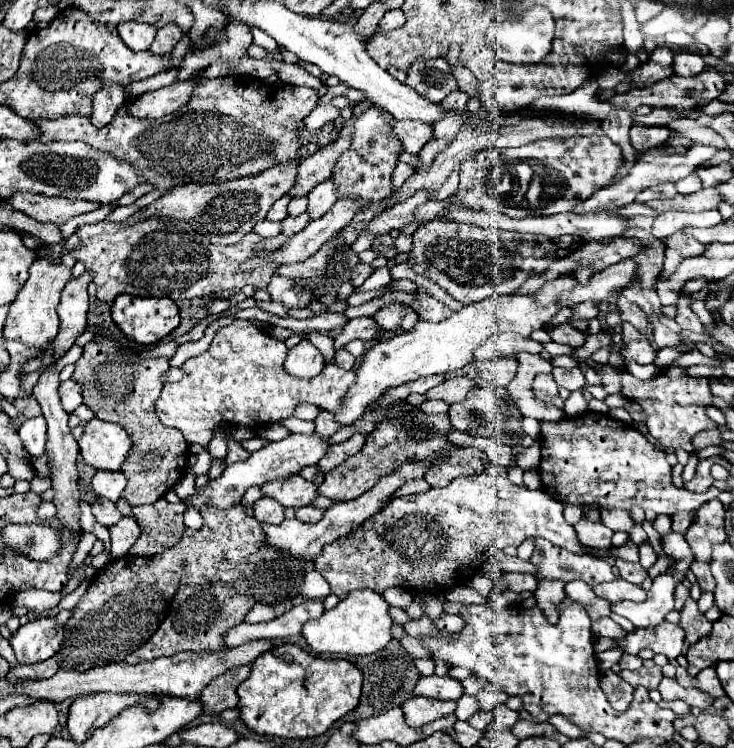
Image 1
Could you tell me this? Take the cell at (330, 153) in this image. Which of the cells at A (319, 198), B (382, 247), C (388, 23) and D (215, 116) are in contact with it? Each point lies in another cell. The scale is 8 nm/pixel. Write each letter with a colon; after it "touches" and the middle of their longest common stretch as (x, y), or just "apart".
A: touches (318, 184)
B: apart
C: apart
D: touches (322, 146)

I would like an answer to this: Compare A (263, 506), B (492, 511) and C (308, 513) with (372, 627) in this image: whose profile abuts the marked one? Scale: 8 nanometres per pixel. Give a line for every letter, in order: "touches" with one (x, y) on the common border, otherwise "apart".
A: apart
B: touches (362, 589)
C: apart

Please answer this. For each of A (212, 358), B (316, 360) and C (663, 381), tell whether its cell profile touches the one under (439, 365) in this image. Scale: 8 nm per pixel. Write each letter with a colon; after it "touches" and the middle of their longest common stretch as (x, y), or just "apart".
A: touches (347, 390)
B: apart
C: apart

